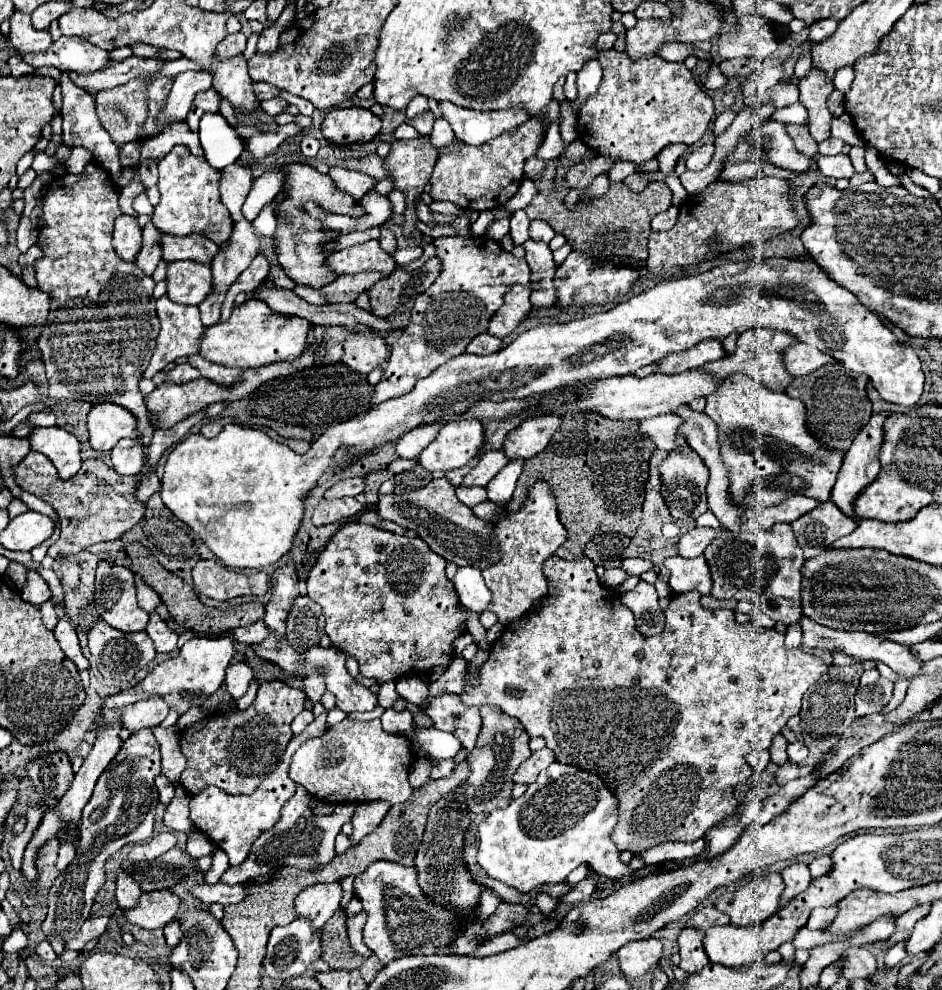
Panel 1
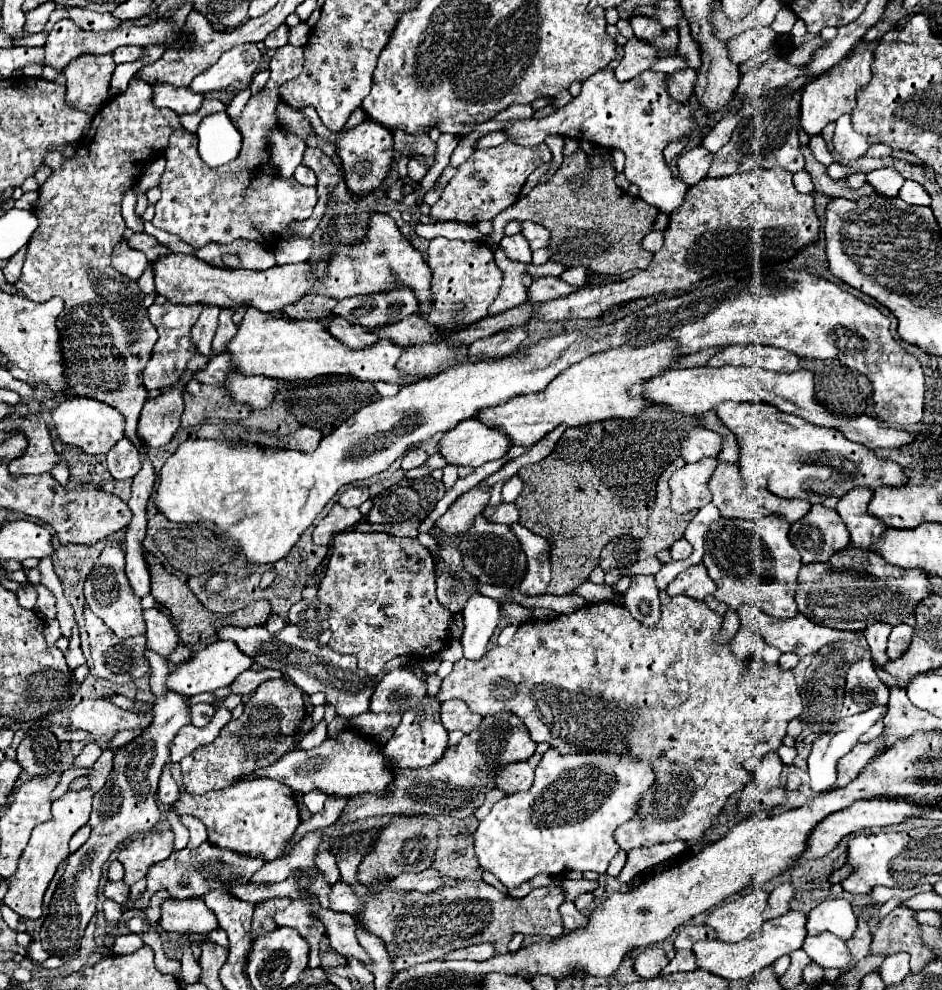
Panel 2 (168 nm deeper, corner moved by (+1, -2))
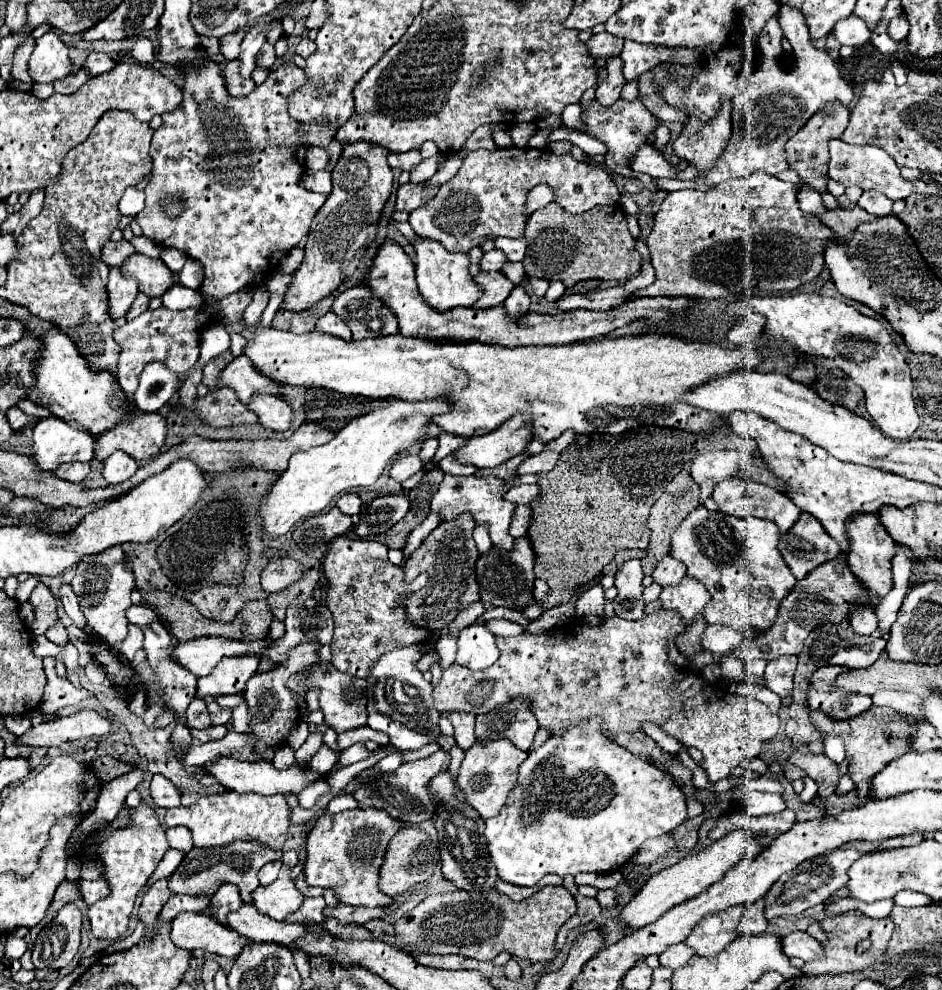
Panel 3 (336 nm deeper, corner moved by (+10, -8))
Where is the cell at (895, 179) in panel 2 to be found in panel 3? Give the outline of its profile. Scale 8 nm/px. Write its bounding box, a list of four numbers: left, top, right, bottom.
[857,191,893,217]

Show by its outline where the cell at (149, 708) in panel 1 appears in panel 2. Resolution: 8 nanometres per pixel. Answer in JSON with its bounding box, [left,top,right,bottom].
[68,699,152,735]

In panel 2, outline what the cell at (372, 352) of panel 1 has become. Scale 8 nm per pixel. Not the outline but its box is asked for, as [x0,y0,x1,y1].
[328,317,378,349]

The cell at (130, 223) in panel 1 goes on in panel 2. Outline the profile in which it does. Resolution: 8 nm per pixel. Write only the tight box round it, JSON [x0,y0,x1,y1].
[112,241,148,281]

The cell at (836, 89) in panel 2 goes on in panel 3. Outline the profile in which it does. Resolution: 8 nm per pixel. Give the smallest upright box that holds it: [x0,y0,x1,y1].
[785,103,851,193]

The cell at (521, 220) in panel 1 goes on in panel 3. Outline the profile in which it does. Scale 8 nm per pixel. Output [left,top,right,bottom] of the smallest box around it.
[481,249,509,271]

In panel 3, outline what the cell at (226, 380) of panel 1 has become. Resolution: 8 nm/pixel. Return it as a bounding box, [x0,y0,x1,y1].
[247,393,291,431]

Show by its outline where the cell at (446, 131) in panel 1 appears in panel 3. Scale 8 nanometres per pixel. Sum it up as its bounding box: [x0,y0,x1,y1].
[389,151,421,171]

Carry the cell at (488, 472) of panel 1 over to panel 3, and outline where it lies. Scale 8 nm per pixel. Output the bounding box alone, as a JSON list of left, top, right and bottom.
[405,513,481,631]

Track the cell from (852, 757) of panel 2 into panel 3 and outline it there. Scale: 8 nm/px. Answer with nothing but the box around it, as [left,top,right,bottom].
[779,751,839,797]

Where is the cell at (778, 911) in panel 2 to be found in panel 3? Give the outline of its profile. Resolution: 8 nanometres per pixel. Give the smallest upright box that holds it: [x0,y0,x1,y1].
[739,899,767,935]

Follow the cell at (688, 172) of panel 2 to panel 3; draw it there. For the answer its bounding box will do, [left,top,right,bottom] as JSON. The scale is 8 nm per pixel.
[631,145,681,179]

